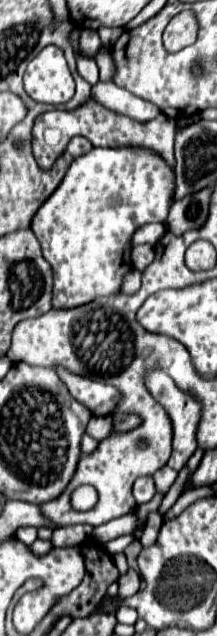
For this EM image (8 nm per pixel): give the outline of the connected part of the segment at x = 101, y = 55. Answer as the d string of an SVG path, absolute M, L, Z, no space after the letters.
M102 47L94 59L99 67L99 80L104 82L111 81L114 75L114 61L110 51Z

